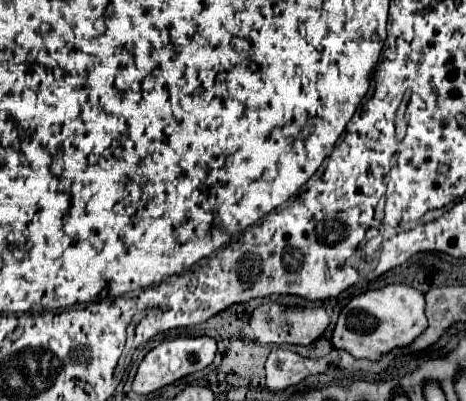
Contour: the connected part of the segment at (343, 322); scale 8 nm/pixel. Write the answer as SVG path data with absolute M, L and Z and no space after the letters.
M389 284L381 290L369 290L365 294L355 296L339 314L337 326L333 330L333 346L347 350L357 360L379 360L383 354L391 352L393 348L405 348L413 344L413 340L425 330L427 316L425 316L425 298L419 290L405 286L405 284Z

